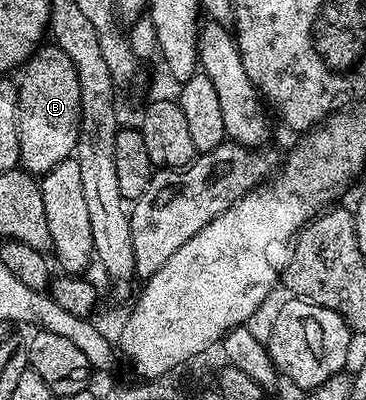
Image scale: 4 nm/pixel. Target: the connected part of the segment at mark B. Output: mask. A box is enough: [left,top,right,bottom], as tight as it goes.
[17,45,80,177]

